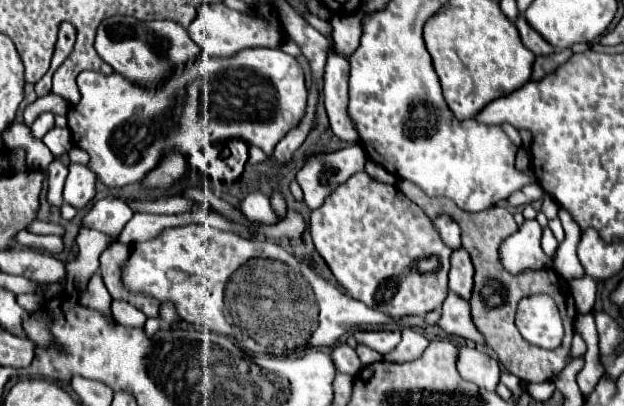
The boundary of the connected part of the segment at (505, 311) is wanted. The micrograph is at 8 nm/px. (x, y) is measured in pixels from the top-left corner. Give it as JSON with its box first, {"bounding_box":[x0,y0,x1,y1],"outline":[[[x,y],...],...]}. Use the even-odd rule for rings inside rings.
{"bounding_box":[398,180,576,384],"outline":[[[398,180],[398,188],[412,198],[416,204],[420,204],[420,208],[424,208],[424,212],[428,212],[428,216],[436,218],[440,216],[440,212],[450,214],[462,228],[462,248],[468,250],[472,264],[476,268],[476,276],[474,276],[474,292],[470,298],[470,306],[472,306],[472,318],[474,324],[480,328],[480,332],[484,334],[486,342],[490,344],[490,348],[496,352],[500,364],[514,376],[518,376],[520,380],[532,384],[532,382],[544,382],[544,380],[552,380],[554,376],[558,376],[566,364],[568,364],[568,356],[570,356],[570,346],[572,346],[572,336],[574,336],[574,318],[576,318],[576,306],[574,306],[574,298],[570,294],[568,282],[552,268],[544,268],[544,270],[524,270],[518,276],[512,276],[500,262],[500,244],[518,230],[518,224],[514,222],[512,214],[502,208],[502,206],[492,206],[480,212],[466,212],[462,208],[458,208],[452,200],[448,198],[430,198],[426,196],[416,184],[408,182],[408,180]],[[532,294],[548,294],[556,300],[560,314],[562,314],[562,322],[564,322],[564,340],[558,348],[554,350],[544,350],[540,346],[528,344],[520,334],[518,328],[514,324],[514,314],[516,314],[516,306],[524,296],[532,296]]]}

